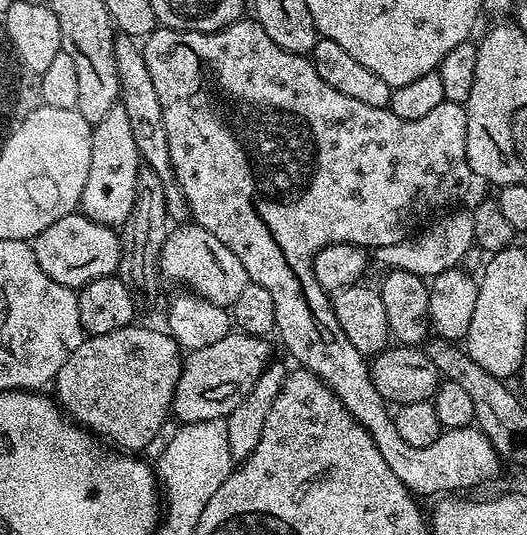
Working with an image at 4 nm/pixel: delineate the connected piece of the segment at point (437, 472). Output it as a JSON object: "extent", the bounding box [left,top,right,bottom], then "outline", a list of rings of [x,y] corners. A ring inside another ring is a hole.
{"extent":[141,17,501,497],"outline":[[[251,17],[238,19],[233,25],[220,31],[175,31],[171,27],[159,25],[156,26],[153,34],[142,40],[141,50],[145,57],[145,69],[149,69],[149,78],[153,80],[153,85],[157,89],[157,101],[161,101],[163,128],[165,137],[169,141],[169,161],[175,174],[175,182],[179,184],[181,193],[187,202],[190,218],[209,233],[213,233],[213,237],[217,237],[217,241],[221,241],[221,245],[225,245],[231,250],[233,257],[237,257],[237,261],[241,261],[241,265],[245,265],[245,273],[250,282],[262,285],[272,295],[273,309],[277,313],[277,325],[275,326],[277,339],[287,346],[288,353],[299,362],[296,364],[302,370],[315,374],[339,398],[343,408],[361,424],[369,433],[369,437],[373,437],[373,445],[377,445],[377,450],[381,453],[381,457],[385,457],[389,469],[393,469],[393,473],[397,473],[397,477],[401,477],[401,481],[411,490],[412,495],[443,497],[448,493],[464,492],[461,490],[465,487],[479,487],[482,483],[497,478],[499,464],[501,464],[500,455],[490,443],[490,435],[478,426],[470,425],[465,428],[444,430],[443,434],[437,437],[437,441],[433,441],[433,445],[424,447],[408,445],[402,440],[401,433],[397,433],[394,414],[388,411],[387,415],[388,404],[381,397],[381,393],[377,393],[377,389],[373,385],[368,360],[361,353],[357,353],[357,348],[349,341],[349,337],[345,337],[345,329],[341,329],[341,321],[337,321],[337,313],[333,313],[332,296],[325,289],[321,289],[321,285],[317,285],[317,277],[313,273],[316,253],[329,245],[355,243],[364,249],[393,245],[402,239],[410,239],[413,232],[422,228],[432,217],[462,204],[459,202],[466,197],[467,186],[473,182],[465,153],[466,106],[445,101],[441,105],[437,105],[437,109],[432,109],[427,116],[417,117],[417,121],[405,121],[386,107],[364,105],[362,101],[356,101],[354,97],[345,97],[345,93],[337,93],[337,89],[333,89],[333,85],[321,81],[317,69],[311,64],[308,56],[289,53],[285,49],[281,49],[277,45],[277,41],[273,41],[273,37],[269,37],[269,33],[265,33],[261,24],[256,23]]]}

